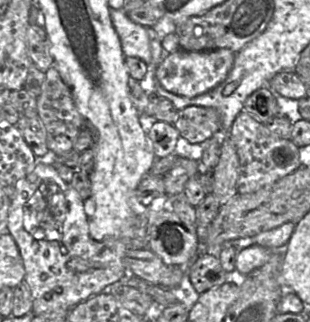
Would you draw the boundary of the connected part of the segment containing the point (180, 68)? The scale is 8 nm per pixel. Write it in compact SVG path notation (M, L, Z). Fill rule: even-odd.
M226 48L201 52L178 49L164 55L157 66L155 76L167 91L192 98L204 94L221 84L233 67L234 58L235 53Z

